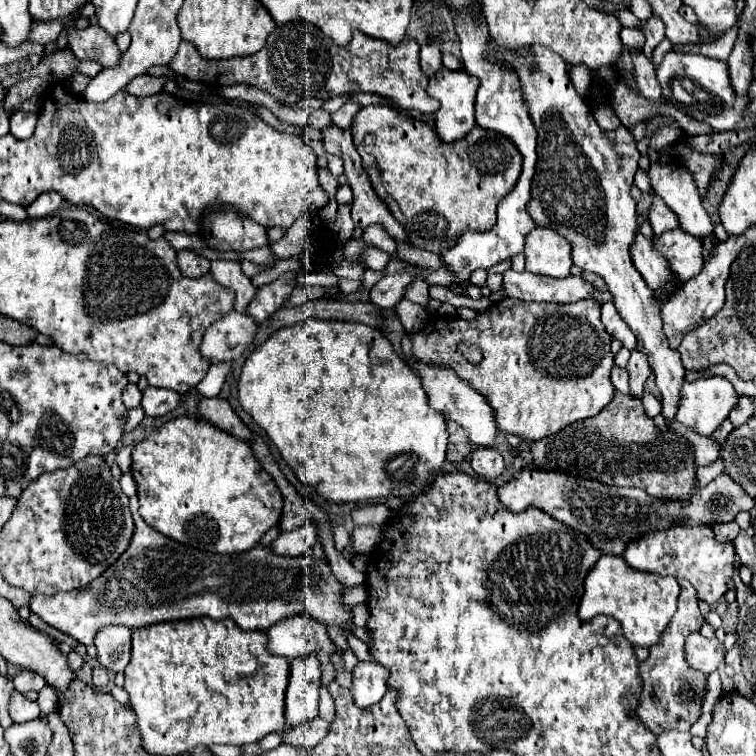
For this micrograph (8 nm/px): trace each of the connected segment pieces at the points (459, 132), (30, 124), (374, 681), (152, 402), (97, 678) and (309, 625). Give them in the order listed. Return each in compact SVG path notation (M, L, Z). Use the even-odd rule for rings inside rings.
M441 69L439 73L435 73L435 75L429 79L427 93L429 93L431 97L439 99L439 103L441 103L441 109L435 113L435 117L437 117L437 127L435 127L435 131L439 133L439 139L443 139L445 143L459 141L461 137L465 137L465 135L475 127L473 101L475 101L477 87L479 87L477 77L465 73L463 69L459 69L459 71Z
M17 111L11 115L11 135L17 139L29 139L35 131L35 121L37 113L27 113L27 111Z
M359 663L353 669L353 699L359 707L371 707L377 701L383 699L387 693L387 679L389 669L385 669L381 663Z
M147 387L143 391L143 401L141 407L145 415L149 417L163 417L171 411L177 409L181 395L175 393L173 389L157 389L157 387Z
M95 667L95 669L93 669L93 685L95 685L97 689L101 689L101 691L109 689L111 677L109 677L109 671L107 671L105 667Z
M299 613L269 627L267 635L271 653L283 657L307 657L307 653L313 651L321 667L321 684L328 686L331 681L335 681L337 669L331 661L335 645L321 623L305 617L305 613Z

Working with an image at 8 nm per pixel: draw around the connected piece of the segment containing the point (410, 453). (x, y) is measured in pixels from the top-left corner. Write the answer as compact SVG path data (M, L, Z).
M307 319L291 327L275 331L263 345L259 345L245 361L239 375L239 401L241 407L255 419L255 423L267 431L269 439L279 447L283 461L297 473L301 483L317 489L319 495L331 501L367 501L375 497L413 497L419 495L431 477L433 471L439 471L445 463L447 449L447 421L441 411L435 411L427 403L427 395L421 387L421 379L409 365L393 351L389 339L375 327L365 323L345 323L345 321L325 321L325 319Z

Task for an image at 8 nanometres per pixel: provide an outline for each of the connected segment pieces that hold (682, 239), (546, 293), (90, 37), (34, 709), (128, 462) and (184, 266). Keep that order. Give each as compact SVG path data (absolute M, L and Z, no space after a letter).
M683 229L665 231L653 237L653 249L659 251L673 273L673 283L679 287L701 271L701 239L685 233Z
M513 269L503 273L503 287L507 297L517 297L523 301L545 301L545 303L577 303L583 299L591 299L595 293L593 283L583 277L569 275L563 279L533 275L533 273L517 273Z
M91 25L83 31L69 33L69 47L81 61L97 61L103 69L113 69L121 61L121 51L115 39L105 33L99 25Z
M15 689L9 699L9 715L15 723L25 723L25 721L35 719L41 713L39 713L39 705L35 701L29 701L23 693L19 693Z
M123 445L117 449L115 462L119 465L122 473L129 472L132 465L131 451L133 451L133 445Z
M179 251L177 253L177 265L185 277L201 277L209 273L209 259L203 255L197 255L195 251Z

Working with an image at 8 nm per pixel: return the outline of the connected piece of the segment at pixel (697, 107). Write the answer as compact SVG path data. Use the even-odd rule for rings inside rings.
M669 51L663 59L663 63L657 67L657 79L661 83L663 89L663 99L673 101L673 105L683 111L685 115L707 123L713 131L723 133L723 131L731 131L737 127L737 123L741 121L743 113L747 111L751 97L749 95L737 95L731 81L729 81L729 67L723 61L705 57L705 55L693 55L693 53L675 53ZM675 81L681 85L681 81L685 81L689 95L693 97L693 101L687 105L681 99L675 97ZM693 85L693 87L691 87Z

